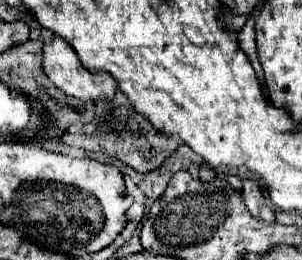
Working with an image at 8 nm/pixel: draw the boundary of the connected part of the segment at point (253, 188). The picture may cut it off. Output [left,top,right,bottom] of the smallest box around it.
[242,179,264,217]

